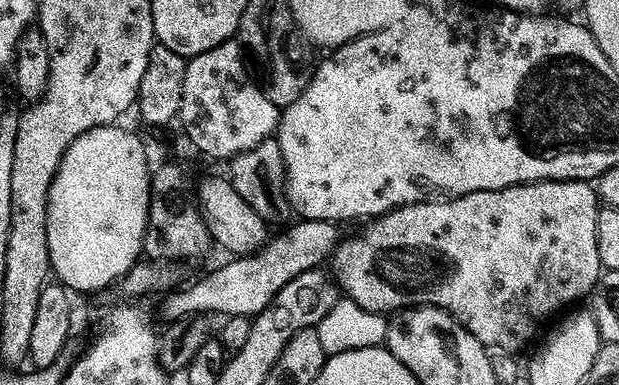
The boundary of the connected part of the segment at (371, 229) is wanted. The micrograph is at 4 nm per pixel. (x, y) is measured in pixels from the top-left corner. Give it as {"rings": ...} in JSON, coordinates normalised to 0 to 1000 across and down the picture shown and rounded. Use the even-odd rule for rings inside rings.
{"rings":[[[859,470],[853,481],[826,481],[824,486],[817,486],[816,491],[793,491],[792,496],[766,496],[764,501],[746,501],[742,506],[725,509],[722,517],[704,517],[711,522],[685,522],[685,517],[675,517],[666,532],[648,532],[643,543],[633,543],[628,553],[620,553],[616,564],[596,571],[593,577],[595,584],[590,590],[583,605],[575,605],[570,616],[562,616],[548,629],[544,634],[540,655],[533,668],[533,686],[536,683],[538,694],[543,696],[543,719],[549,727],[548,748],[553,753],[556,748],[554,769],[561,774],[564,782],[570,782],[572,787],[578,787],[578,797],[585,797],[591,808],[598,808],[599,813],[612,813],[616,818],[632,816],[635,808],[645,808],[648,803],[656,803],[661,797],[670,797],[674,792],[704,792],[709,803],[719,803],[724,813],[730,816],[732,823],[737,826],[738,834],[743,834],[756,860],[766,868],[771,881],[780,891],[780,896],[800,896],[806,901],[817,901],[829,912],[838,912],[840,904],[845,901],[847,894],[851,891],[853,883],[858,881],[859,873],[866,865],[866,852],[871,849],[872,842],[877,839],[884,823],[892,823],[897,818],[903,803],[906,808],[916,805],[919,797],[916,792],[924,792],[929,787],[935,771],[940,777],[948,774],[952,764],[956,758],[955,751],[961,745],[963,730],[971,727],[973,719],[973,691],[969,686],[969,665],[966,662],[966,631],[963,629],[963,556],[966,551],[966,530],[963,532],[963,522],[966,525],[966,501],[961,488],[952,473],[947,470]]]}

